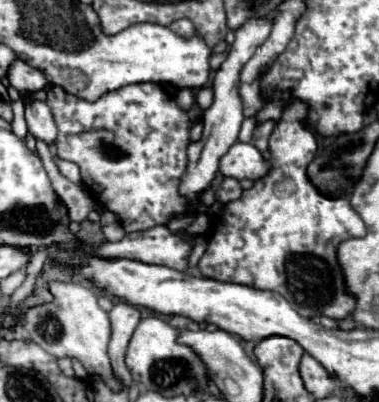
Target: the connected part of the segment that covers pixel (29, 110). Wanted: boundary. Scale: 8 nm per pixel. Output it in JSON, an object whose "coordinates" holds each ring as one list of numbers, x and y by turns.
{"coordinates":[[33,99,31,103,25,103,25,121,33,137,43,139,45,143,53,143,57,139,57,125,45,101]]}

